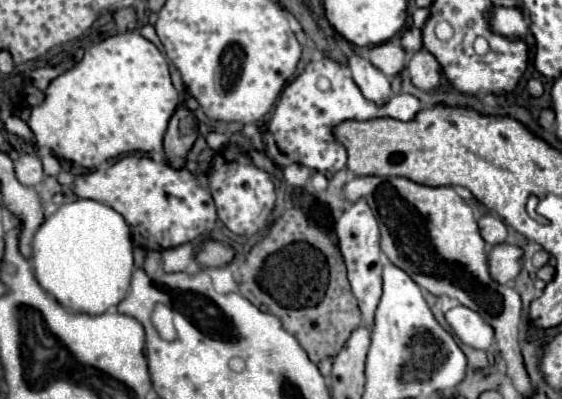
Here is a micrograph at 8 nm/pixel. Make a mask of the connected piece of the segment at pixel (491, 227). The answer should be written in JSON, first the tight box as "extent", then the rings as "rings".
{"extent":[478,215,508,247],"rings":[[[482,215],[482,217],[478,219],[478,229],[480,229],[482,239],[484,239],[490,247],[504,243],[506,237],[508,237],[506,225],[504,225],[498,217],[494,217],[494,215]]]}

